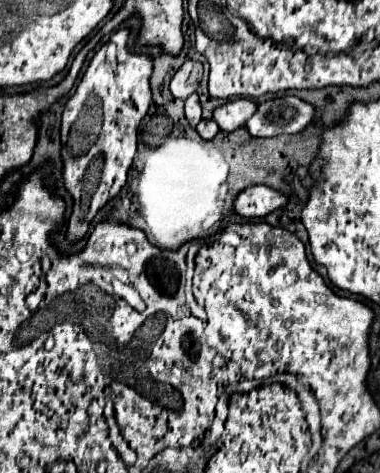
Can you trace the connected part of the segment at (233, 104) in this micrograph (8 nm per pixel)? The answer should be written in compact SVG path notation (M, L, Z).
M233 99L213 111L213 121L221 131L235 131L255 113L257 105L251 99Z

